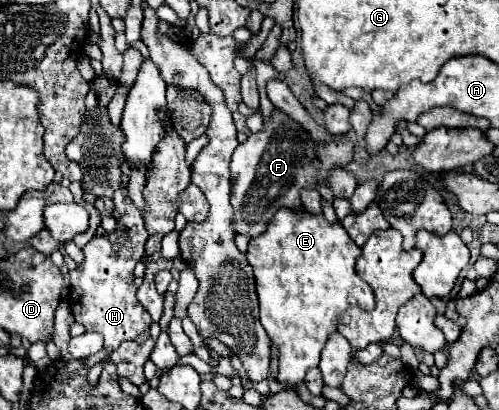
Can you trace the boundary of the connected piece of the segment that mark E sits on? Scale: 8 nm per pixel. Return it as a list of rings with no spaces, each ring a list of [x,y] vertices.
[[[286,207],[276,211],[264,235],[250,239],[246,259],[254,269],[256,293],[260,301],[260,323],[266,329],[272,343],[280,349],[280,367],[278,367],[280,383],[296,387],[300,381],[304,381],[306,371],[318,365],[328,335],[336,331],[338,315],[348,309],[348,295],[354,295],[354,299],[364,311],[374,309],[372,287],[366,281],[362,281],[354,269],[358,255],[360,247],[350,239],[340,221],[328,223],[322,213],[312,215],[306,209],[292,211]]]

